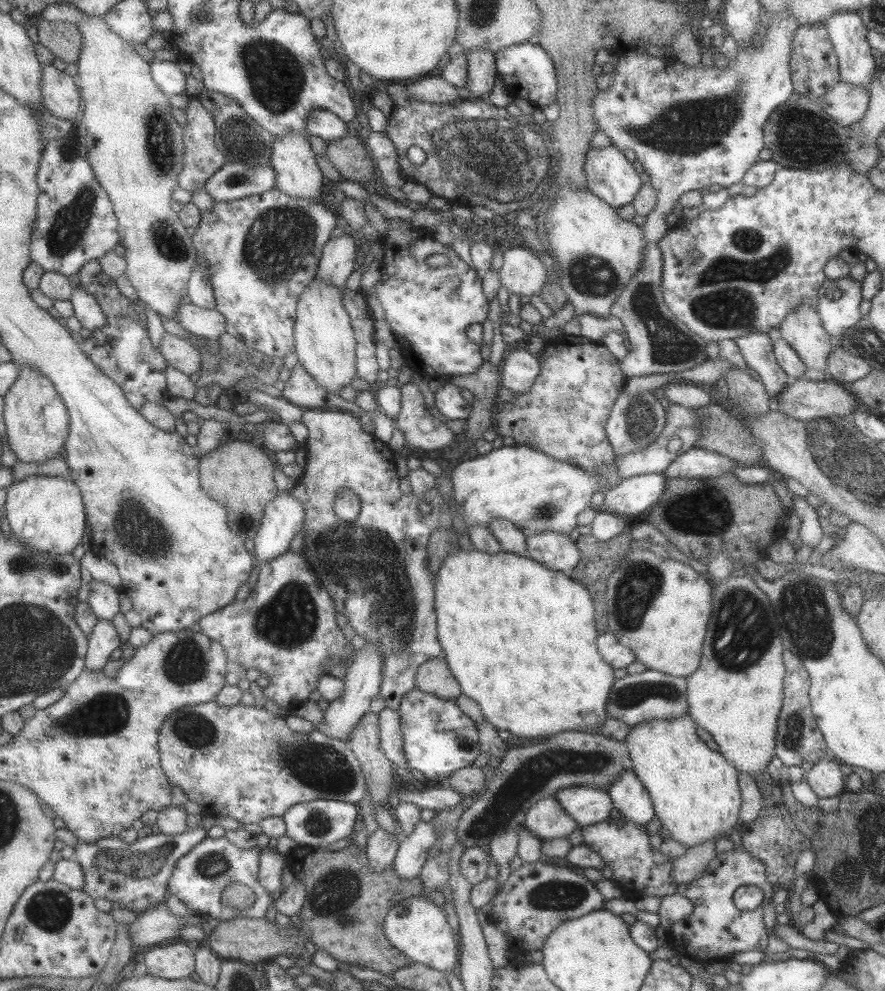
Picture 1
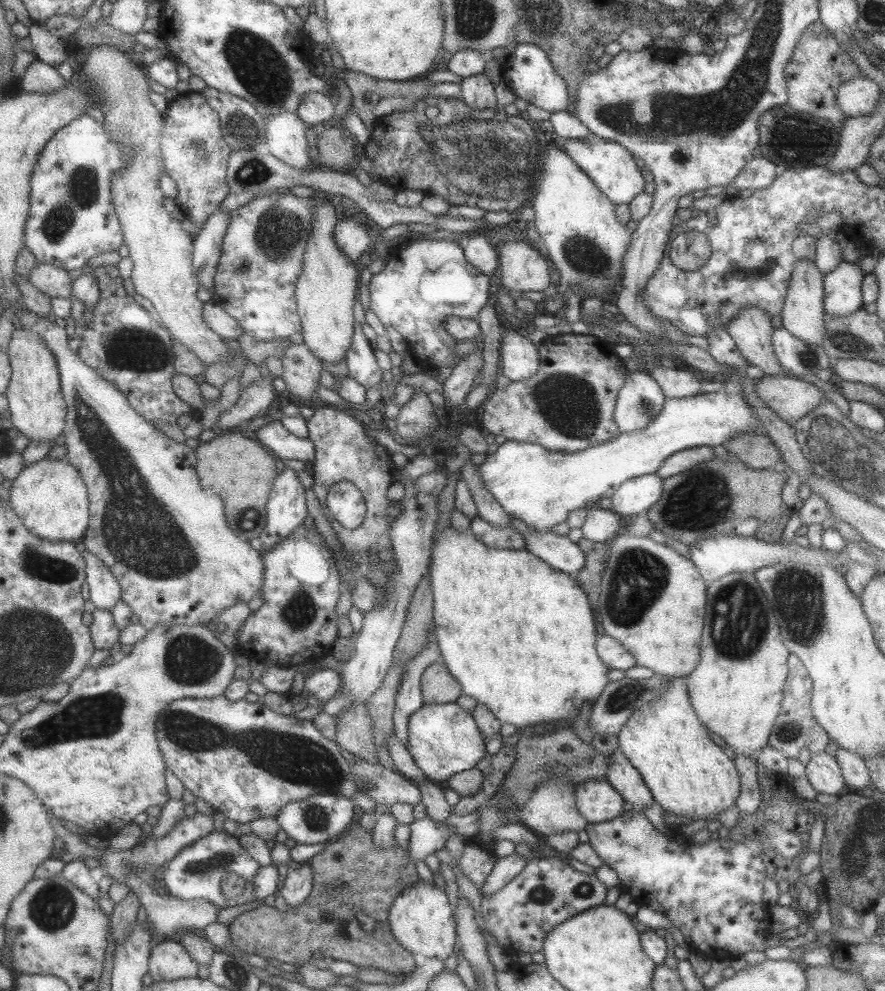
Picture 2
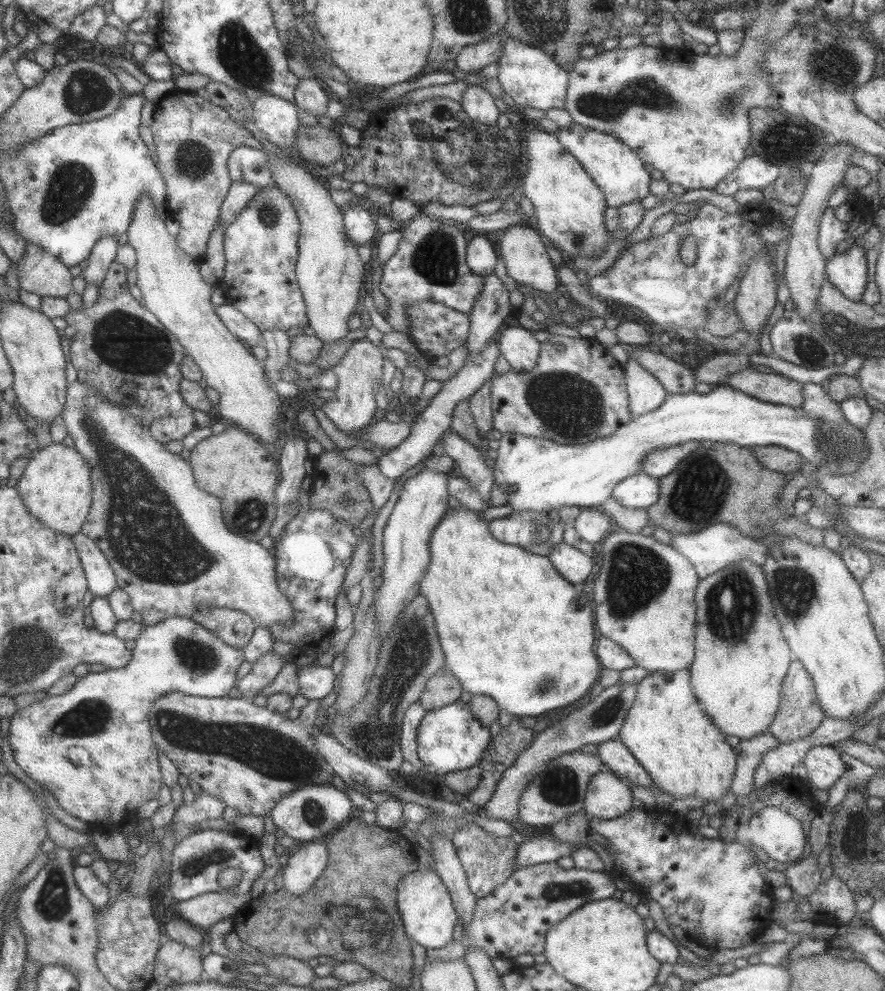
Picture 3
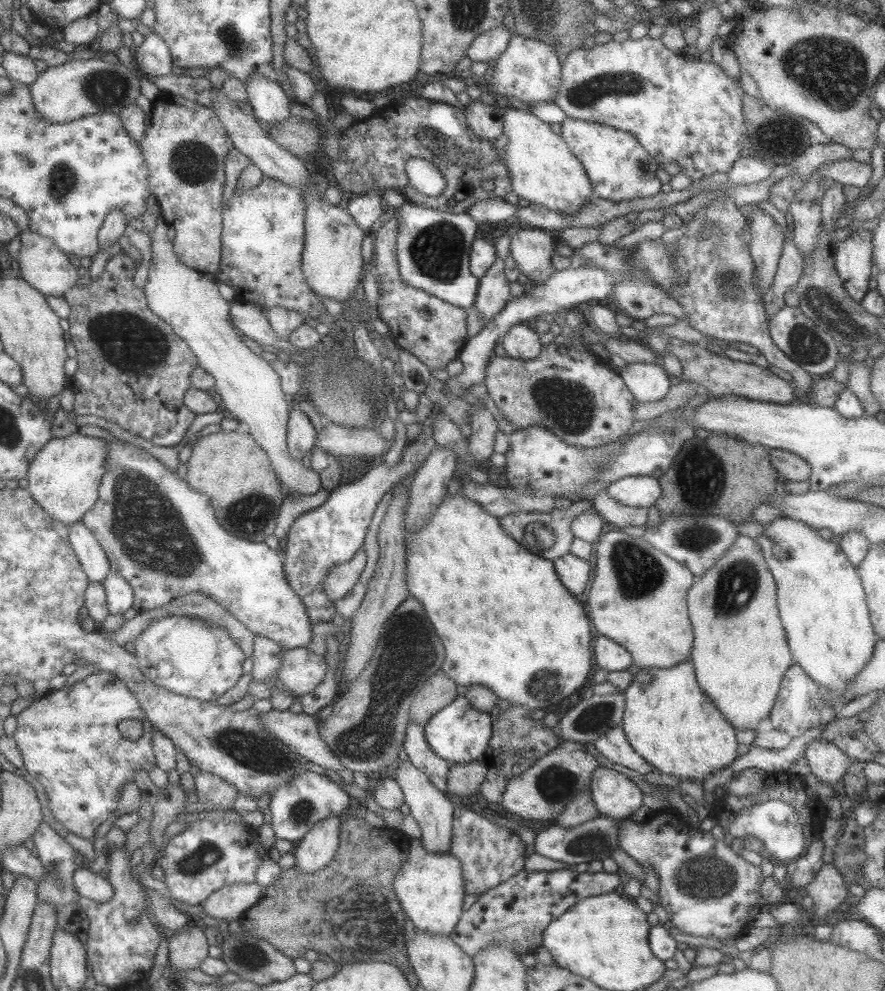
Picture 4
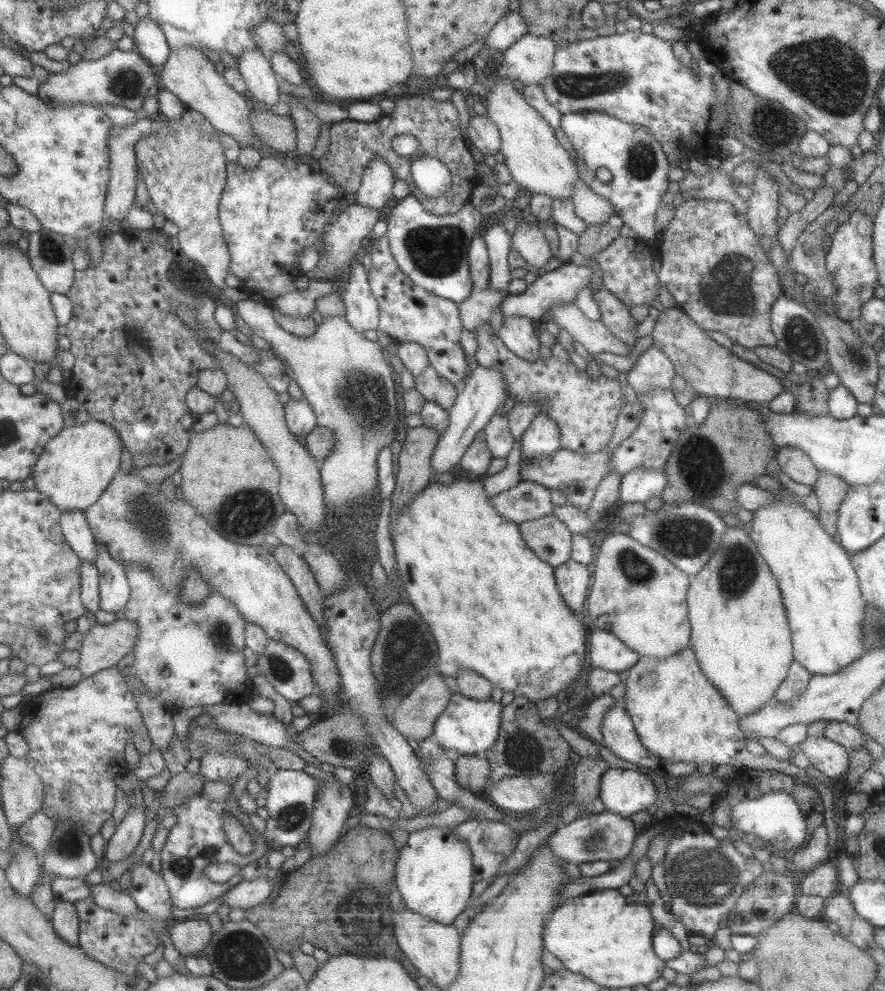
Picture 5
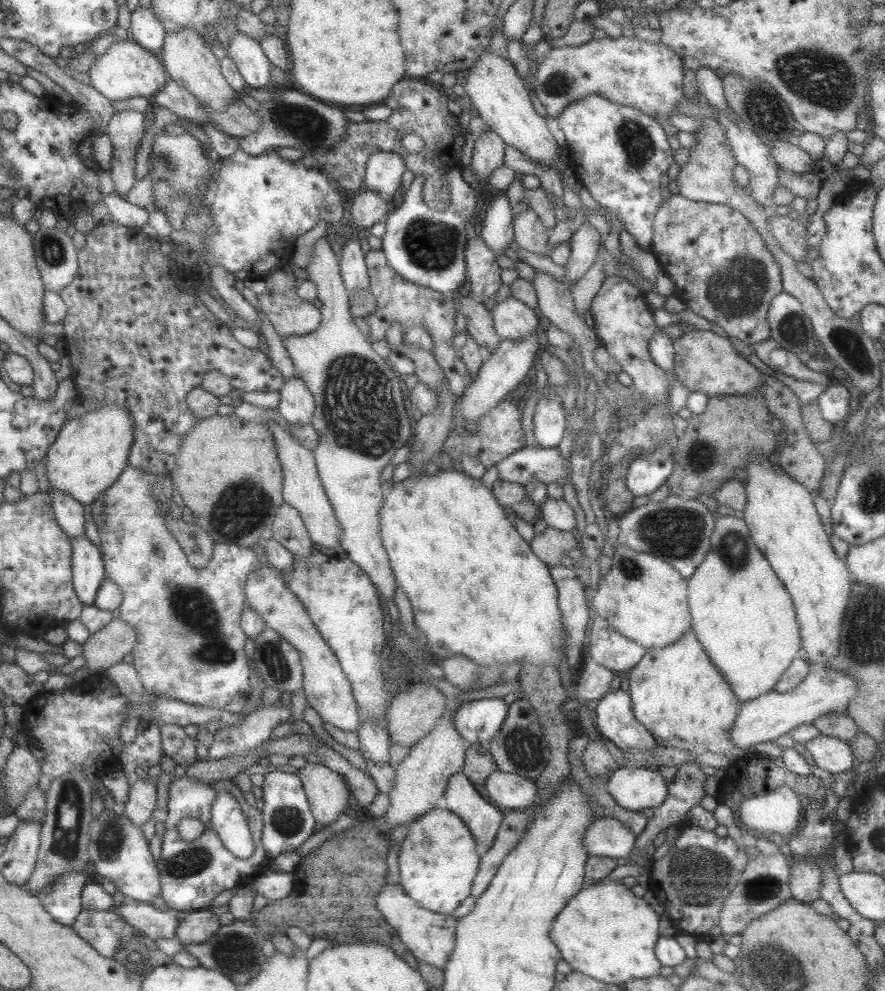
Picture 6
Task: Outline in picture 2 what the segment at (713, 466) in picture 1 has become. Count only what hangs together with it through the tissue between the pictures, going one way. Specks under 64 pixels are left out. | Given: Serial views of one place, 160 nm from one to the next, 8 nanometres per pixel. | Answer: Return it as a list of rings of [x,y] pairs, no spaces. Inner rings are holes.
[[[711,447],[683,449],[668,456],[663,461],[663,464],[661,464],[656,475],[664,479],[667,478],[667,476],[673,476],[673,474],[691,470],[693,466],[697,466],[697,464],[701,464],[701,462],[711,460],[712,458],[714,458],[714,455]]]

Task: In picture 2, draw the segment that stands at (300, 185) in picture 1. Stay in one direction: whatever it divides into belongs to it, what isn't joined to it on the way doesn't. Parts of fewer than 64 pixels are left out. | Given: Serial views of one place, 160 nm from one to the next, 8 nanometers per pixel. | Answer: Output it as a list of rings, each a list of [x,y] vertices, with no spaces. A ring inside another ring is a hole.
[[[292,112],[263,118],[266,122],[263,135],[269,154],[291,168],[307,170],[310,158],[305,141],[306,124]]]

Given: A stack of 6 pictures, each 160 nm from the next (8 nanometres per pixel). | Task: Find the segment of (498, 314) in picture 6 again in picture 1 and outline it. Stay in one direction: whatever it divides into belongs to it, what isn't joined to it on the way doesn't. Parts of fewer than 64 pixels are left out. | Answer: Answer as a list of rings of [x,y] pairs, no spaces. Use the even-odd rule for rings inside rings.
[[[522,343],[511,345],[501,361],[500,386],[514,395],[527,392],[539,375],[540,368],[541,365]]]

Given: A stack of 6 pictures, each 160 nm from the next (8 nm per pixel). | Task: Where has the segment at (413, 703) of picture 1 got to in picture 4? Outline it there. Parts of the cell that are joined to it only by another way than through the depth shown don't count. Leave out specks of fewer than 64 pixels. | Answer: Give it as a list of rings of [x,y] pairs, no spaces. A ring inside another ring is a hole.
[[[457,695],[441,710],[433,713],[423,726],[425,742],[435,756],[450,763],[482,761],[492,735],[489,713],[475,710],[464,696]]]

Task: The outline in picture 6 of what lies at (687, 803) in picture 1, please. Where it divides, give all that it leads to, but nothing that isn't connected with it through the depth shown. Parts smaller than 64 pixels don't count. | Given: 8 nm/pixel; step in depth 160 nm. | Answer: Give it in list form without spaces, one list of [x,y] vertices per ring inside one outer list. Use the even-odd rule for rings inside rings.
[[[691,630],[669,646],[664,646],[661,649],[646,649],[639,662],[629,669],[627,674],[629,674],[627,692],[630,696],[631,710],[635,720],[649,731],[656,744],[677,750],[687,750],[695,757],[704,751],[723,754],[726,757],[733,754],[734,760],[744,755],[744,750],[735,747],[727,735],[737,718],[741,704],[733,694],[731,687],[726,684],[725,679],[711,664],[709,657]]]

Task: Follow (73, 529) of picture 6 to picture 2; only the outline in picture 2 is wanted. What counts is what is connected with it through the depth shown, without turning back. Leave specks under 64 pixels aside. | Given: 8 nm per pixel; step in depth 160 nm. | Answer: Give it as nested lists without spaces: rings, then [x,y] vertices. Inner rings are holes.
[[[85,551],[85,582],[88,585],[89,600],[95,608],[111,610],[120,600],[120,587],[109,569],[94,554]]]

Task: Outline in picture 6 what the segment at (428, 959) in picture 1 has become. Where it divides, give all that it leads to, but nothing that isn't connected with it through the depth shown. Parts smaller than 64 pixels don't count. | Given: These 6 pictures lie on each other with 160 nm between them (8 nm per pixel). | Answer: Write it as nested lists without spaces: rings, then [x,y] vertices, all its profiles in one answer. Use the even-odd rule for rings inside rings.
[[[436,808],[411,822],[407,830],[397,854],[398,884],[420,908],[452,916],[459,902],[470,896],[478,871],[480,855],[477,855],[478,847],[472,834],[451,811]]]

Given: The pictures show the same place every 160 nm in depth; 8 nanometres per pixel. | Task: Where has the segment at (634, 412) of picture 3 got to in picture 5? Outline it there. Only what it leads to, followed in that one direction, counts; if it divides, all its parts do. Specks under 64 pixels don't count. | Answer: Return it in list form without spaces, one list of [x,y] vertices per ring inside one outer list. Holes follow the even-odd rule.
[[[650,346],[635,360],[625,379],[639,396],[652,388],[671,388],[669,384],[674,374],[674,367],[664,352]]]

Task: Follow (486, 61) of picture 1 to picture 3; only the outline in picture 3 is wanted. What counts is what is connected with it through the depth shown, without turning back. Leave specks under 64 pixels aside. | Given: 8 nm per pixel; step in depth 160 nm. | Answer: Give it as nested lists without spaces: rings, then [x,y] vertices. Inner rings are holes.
[[[467,85],[463,96],[461,96],[460,106],[465,114],[473,119],[475,124],[494,124],[500,112],[493,102],[493,97],[479,85]]]

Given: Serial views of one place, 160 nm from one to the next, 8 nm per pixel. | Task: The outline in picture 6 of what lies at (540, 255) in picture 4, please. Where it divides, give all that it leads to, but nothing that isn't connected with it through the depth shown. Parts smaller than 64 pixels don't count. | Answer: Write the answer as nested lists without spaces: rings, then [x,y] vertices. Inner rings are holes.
[[[528,208],[514,216],[512,231],[518,248],[533,254],[544,254],[549,232],[539,221],[533,209]]]

